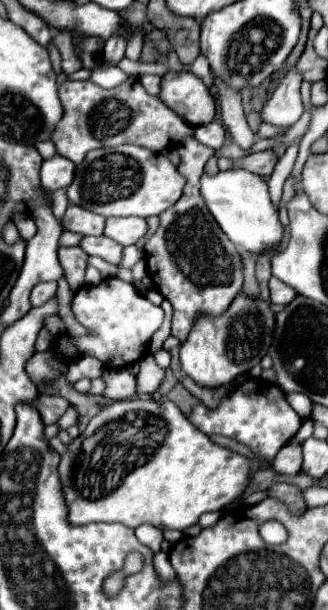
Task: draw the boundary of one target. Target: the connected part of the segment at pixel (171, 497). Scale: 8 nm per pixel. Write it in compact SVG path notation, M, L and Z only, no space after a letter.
M128 399L106 405L66 447L58 467L68 521L72 525L116 521L136 529L138 525L150 523L162 531L184 531L196 525L202 513L224 509L244 493L250 471L252 461L248 457L212 443L208 435L200 433L174 403L158 403L152 399Z

